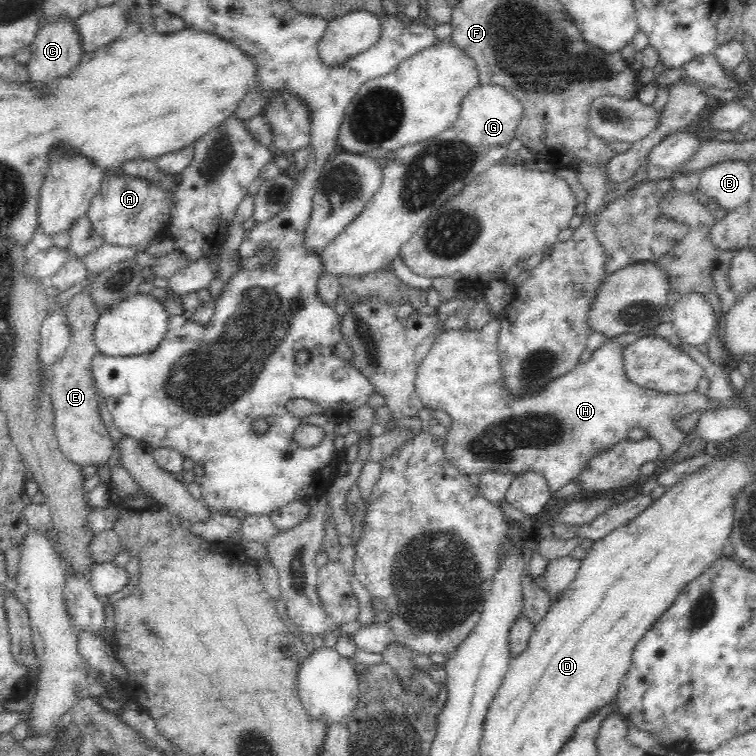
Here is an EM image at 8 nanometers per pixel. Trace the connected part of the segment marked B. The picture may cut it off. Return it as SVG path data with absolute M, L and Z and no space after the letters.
M725 160L699 173L697 190L728 210L744 205L753 194L753 174L746 161Z

